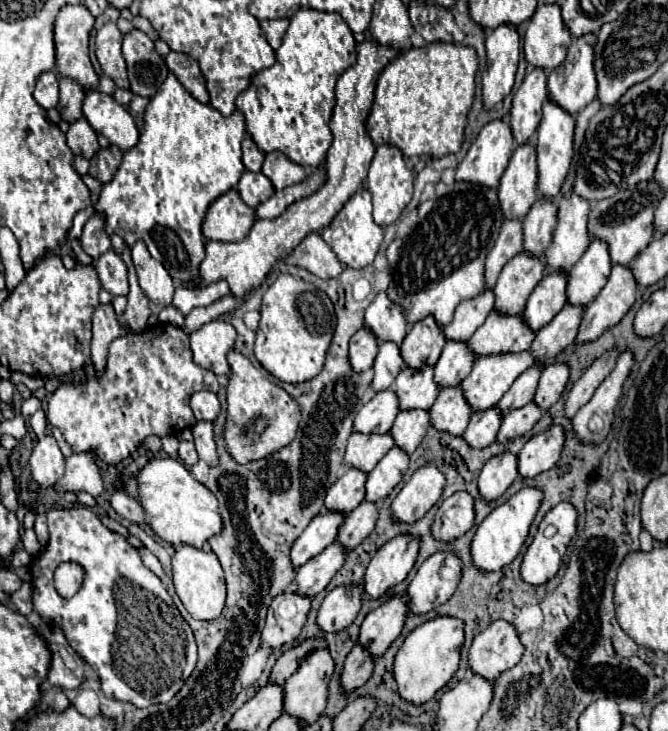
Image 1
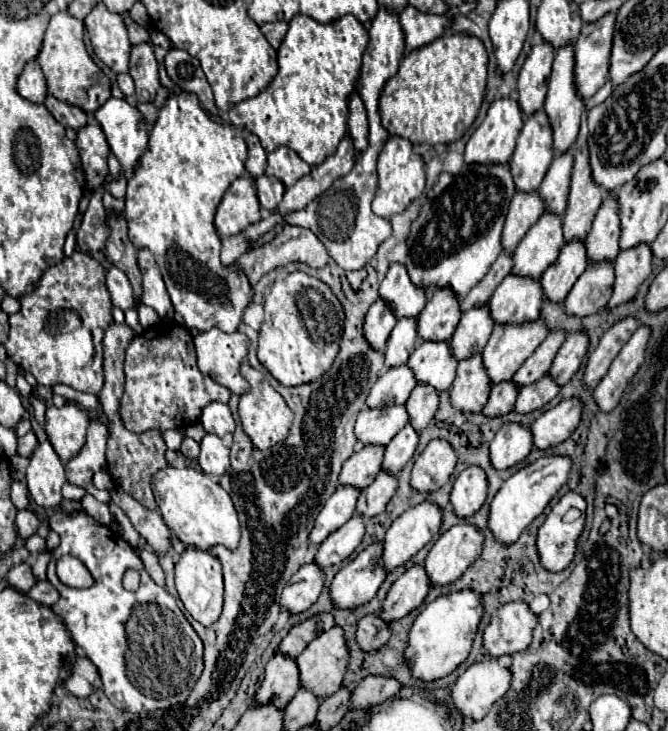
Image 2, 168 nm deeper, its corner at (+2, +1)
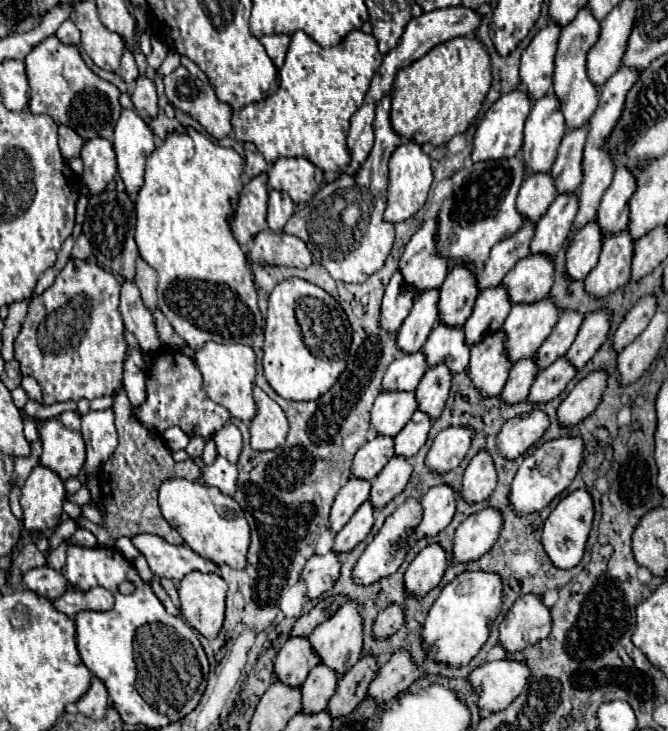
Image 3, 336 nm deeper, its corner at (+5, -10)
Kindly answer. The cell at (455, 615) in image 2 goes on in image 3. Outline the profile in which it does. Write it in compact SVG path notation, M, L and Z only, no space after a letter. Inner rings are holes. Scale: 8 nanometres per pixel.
M466 570L458 574L450 584L446 584L432 610L428 612L422 628L428 656L438 662L448 662L452 666L468 664L488 640L490 620L496 618L502 608L502 594L502 578L496 572Z

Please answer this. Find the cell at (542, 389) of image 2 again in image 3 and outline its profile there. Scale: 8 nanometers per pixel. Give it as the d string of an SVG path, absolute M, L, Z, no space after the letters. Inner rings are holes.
M560 356L558 360L554 360L554 364L550 364L550 368L544 368L538 374L528 394L528 400L542 404L556 398L574 376L576 376L576 368L568 362L566 356Z

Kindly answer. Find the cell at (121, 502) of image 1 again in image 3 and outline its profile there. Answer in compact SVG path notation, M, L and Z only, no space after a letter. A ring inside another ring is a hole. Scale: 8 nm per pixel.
M138 534L132 538L132 544L144 554L150 570L160 578L170 578L178 582L194 570L200 570L200 572L218 570L214 562L198 556L188 546L168 544L164 538L154 534Z

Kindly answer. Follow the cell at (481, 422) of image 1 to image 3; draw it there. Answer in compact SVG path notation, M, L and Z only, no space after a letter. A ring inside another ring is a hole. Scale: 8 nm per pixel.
M522 358L518 360L512 370L510 370L510 376L508 376L508 382L502 390L502 398L508 402L508 404L516 404L516 402L522 402L528 398L528 392L530 392L530 386L534 384L536 376L538 376L540 368L532 358Z

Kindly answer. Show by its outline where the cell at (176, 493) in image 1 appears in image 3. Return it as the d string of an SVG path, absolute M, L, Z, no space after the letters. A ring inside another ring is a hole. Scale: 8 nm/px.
M182 478L166 480L160 486L160 510L168 524L184 538L184 542L202 558L216 564L228 564L230 568L246 568L246 552L250 544L250 526L242 508L230 496L224 496L218 488L210 488L200 482Z

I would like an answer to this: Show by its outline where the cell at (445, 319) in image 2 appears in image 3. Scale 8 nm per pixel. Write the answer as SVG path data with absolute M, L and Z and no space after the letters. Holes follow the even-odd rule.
M454 264L440 286L440 322L462 326L472 314L478 292L480 290L474 270L466 264Z

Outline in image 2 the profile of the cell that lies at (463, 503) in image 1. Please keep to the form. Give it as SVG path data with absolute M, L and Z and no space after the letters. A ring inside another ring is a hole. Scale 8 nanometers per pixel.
M481 467L465 469L449 495L453 511L457 517L471 517L475 515L487 497L487 479Z

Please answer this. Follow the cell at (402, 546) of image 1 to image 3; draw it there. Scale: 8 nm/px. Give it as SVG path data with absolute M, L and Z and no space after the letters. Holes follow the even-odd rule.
M450 484L432 486L422 498L422 506L424 516L420 526L408 534L410 544L414 544L422 536L434 536L450 524L456 512L456 492Z

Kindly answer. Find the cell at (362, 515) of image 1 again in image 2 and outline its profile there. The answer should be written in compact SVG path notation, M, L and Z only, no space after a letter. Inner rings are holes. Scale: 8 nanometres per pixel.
M381 471L375 481L365 487L357 499L357 507L355 507L355 513L369 519L369 517L375 517L379 513L385 511L389 499L393 497L397 489L397 477Z

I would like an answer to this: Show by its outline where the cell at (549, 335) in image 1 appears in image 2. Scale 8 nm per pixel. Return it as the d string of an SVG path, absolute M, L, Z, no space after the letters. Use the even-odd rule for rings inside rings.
M613 263L589 265L563 301L565 313L587 317L605 307L613 289Z

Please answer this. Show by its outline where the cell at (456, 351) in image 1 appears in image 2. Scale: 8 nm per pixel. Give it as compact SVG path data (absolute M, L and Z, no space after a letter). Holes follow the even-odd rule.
M477 307L461 315L461 321L457 325L457 333L451 337L453 345L453 357L457 361L465 357L479 355L489 339L489 333L493 331L493 319L489 315L489 307Z

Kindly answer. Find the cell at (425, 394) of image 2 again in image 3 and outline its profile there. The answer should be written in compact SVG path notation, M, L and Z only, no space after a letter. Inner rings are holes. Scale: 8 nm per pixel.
M436 364L434 368L428 368L426 374L422 376L416 388L416 398L420 404L418 408L430 414L432 420L436 420L442 414L442 408L450 394L450 384L452 384L452 372L450 368L446 368L446 364Z

